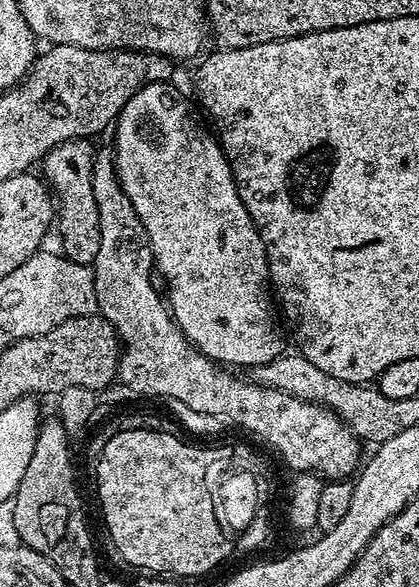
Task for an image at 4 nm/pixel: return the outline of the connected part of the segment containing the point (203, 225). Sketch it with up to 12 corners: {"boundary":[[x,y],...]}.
{"boundary":[[170,83],[114,168],[178,328],[234,369],[283,354],[264,241]]}

